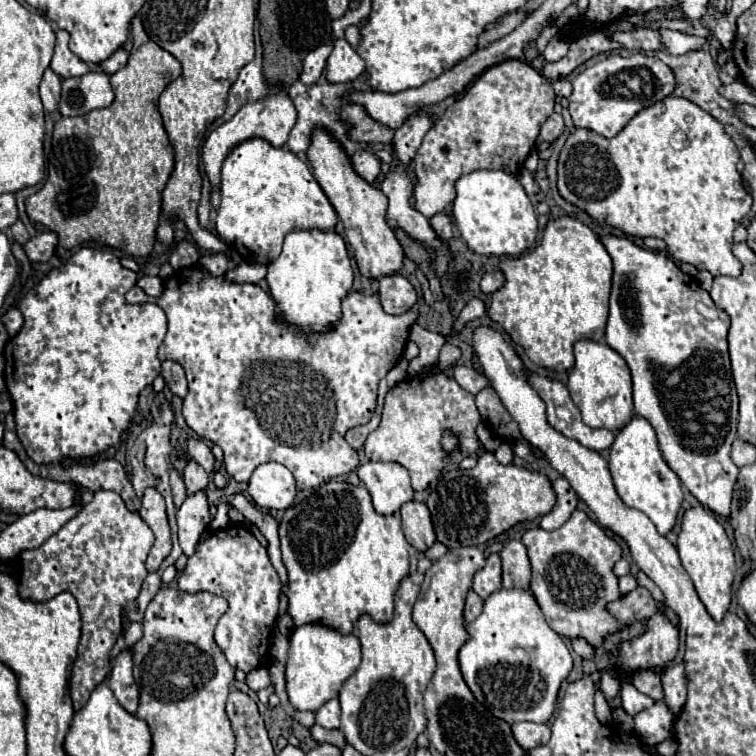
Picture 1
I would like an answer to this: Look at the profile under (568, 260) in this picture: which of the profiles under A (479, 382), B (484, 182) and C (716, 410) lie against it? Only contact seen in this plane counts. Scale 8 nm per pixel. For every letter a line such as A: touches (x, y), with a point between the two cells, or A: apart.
A: apart
B: touches (516, 255)
C: touches (611, 284)

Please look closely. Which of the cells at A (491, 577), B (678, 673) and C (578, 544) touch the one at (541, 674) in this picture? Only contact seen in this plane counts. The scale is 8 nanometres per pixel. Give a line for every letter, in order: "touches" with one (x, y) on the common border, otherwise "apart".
A: touches (493, 592)
B: apart
C: touches (544, 616)

